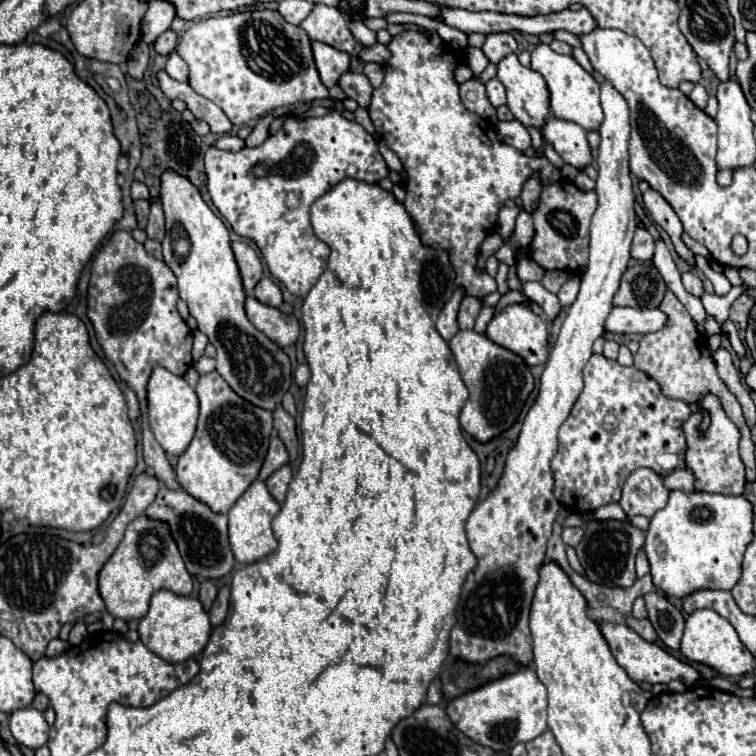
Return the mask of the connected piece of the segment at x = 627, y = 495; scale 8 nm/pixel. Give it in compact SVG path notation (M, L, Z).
M650 468L634 470L622 488L620 506L628 518L642 514L654 516L668 502L668 488L664 488L662 478Z

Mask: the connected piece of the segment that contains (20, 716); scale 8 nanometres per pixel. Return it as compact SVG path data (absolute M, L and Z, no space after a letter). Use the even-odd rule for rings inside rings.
M22 708L10 716L10 732L20 746L40 748L48 742L48 724L36 708Z

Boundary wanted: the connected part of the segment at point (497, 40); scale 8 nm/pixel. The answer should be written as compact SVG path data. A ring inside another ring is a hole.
M488 34L486 44L482 46L482 52L494 64L498 64L508 54L516 54L516 50L518 50L518 44L512 34Z

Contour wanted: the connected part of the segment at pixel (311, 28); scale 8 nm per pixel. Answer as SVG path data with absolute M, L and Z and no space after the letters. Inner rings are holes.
M316 4L314 10L302 20L300 28L306 30L310 40L324 42L348 54L354 52L356 38L348 30L346 18L336 8L330 8L326 4Z

